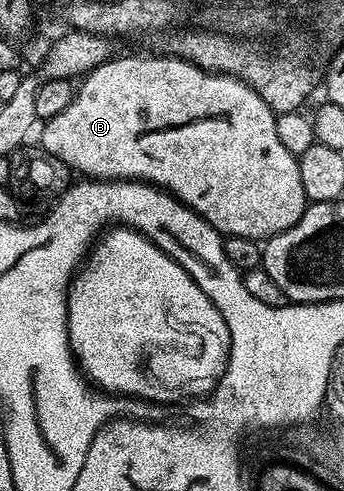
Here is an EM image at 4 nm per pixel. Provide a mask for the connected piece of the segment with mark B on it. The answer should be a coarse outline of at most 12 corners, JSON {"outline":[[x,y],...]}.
{"outline":[[186,58],[78,83],[41,146],[220,235],[309,203],[275,111]]}

